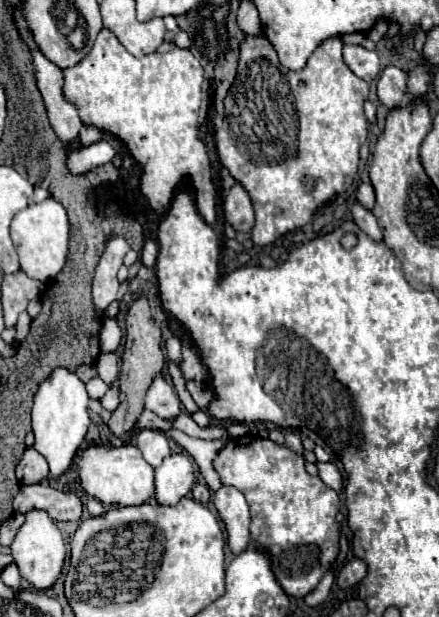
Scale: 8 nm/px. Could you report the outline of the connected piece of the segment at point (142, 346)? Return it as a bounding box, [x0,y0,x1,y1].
[108,295,166,437]

